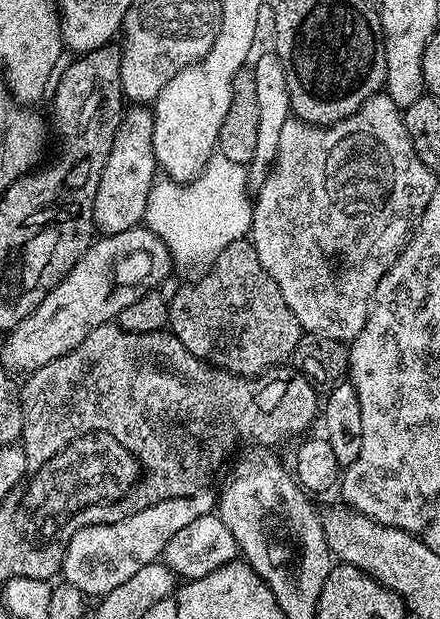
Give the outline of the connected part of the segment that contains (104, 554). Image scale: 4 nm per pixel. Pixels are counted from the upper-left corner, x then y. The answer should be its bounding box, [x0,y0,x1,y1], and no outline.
[61,487,217,598]

